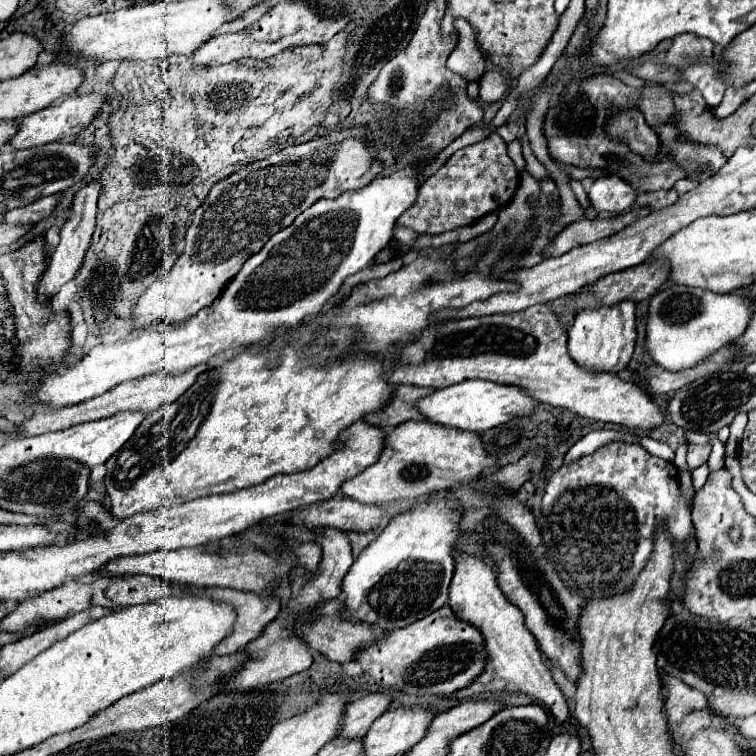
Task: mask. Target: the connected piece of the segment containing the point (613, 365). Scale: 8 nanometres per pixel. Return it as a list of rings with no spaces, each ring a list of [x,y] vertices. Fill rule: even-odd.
[[[619,304],[619,308],[597,308],[579,312],[569,330],[569,356],[581,368],[591,372],[617,374],[627,368],[635,348],[635,304]]]

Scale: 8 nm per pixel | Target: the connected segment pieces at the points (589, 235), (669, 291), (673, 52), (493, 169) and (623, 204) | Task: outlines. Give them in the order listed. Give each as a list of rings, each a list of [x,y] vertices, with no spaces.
[[[633,208],[633,210],[627,212],[627,214],[621,214],[621,216],[615,216],[615,218],[607,218],[607,220],[587,220],[587,218],[581,218],[581,220],[577,220],[577,222],[573,222],[571,226],[563,228],[563,230],[549,242],[549,246],[543,250],[543,256],[545,256],[545,258],[561,256],[563,252],[569,252],[569,250],[575,248],[575,246],[591,244],[591,242],[595,242],[595,240],[613,236],[615,232],[619,232],[619,230],[623,230],[625,226],[633,224],[635,220],[639,220],[641,212],[643,212],[643,216],[647,216],[651,210],[649,210],[649,208]]]
[[[667,284],[649,302],[647,352],[653,362],[667,370],[683,370],[699,364],[711,352],[729,346],[747,328],[755,304],[749,304],[741,292],[715,294],[701,288],[683,288]]]
[[[679,34],[673,38],[665,56],[665,66],[675,66],[681,78],[701,90],[705,102],[713,108],[719,106],[725,94],[725,84],[713,68],[715,44],[709,38],[695,34]]]
[[[499,134],[457,150],[419,190],[415,206],[405,210],[397,224],[415,228],[419,234],[441,234],[461,226],[471,226],[489,212],[505,208],[519,188],[519,172],[507,154],[507,144]]]
[[[601,176],[589,188],[589,202],[597,212],[623,212],[637,198],[637,192],[619,176]]]

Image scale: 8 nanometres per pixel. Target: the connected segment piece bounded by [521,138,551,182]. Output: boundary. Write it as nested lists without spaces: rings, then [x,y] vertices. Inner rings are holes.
[[[523,138],[521,144],[523,144],[525,162],[527,162],[527,172],[529,172],[537,182],[541,182],[541,180],[545,180],[545,178],[551,178],[551,174],[545,170],[545,166],[533,156],[533,152],[531,152],[531,148],[529,148],[529,142]],[[541,174],[543,174],[543,176],[541,176]]]

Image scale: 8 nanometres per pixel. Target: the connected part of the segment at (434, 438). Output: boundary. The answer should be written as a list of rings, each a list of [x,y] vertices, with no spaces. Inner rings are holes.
[[[407,420],[385,434],[381,456],[373,466],[341,484],[341,496],[375,506],[401,498],[417,500],[439,490],[449,490],[459,480],[479,478],[481,472],[493,468],[495,462],[473,432],[451,432],[451,428],[439,428],[425,420]]]

